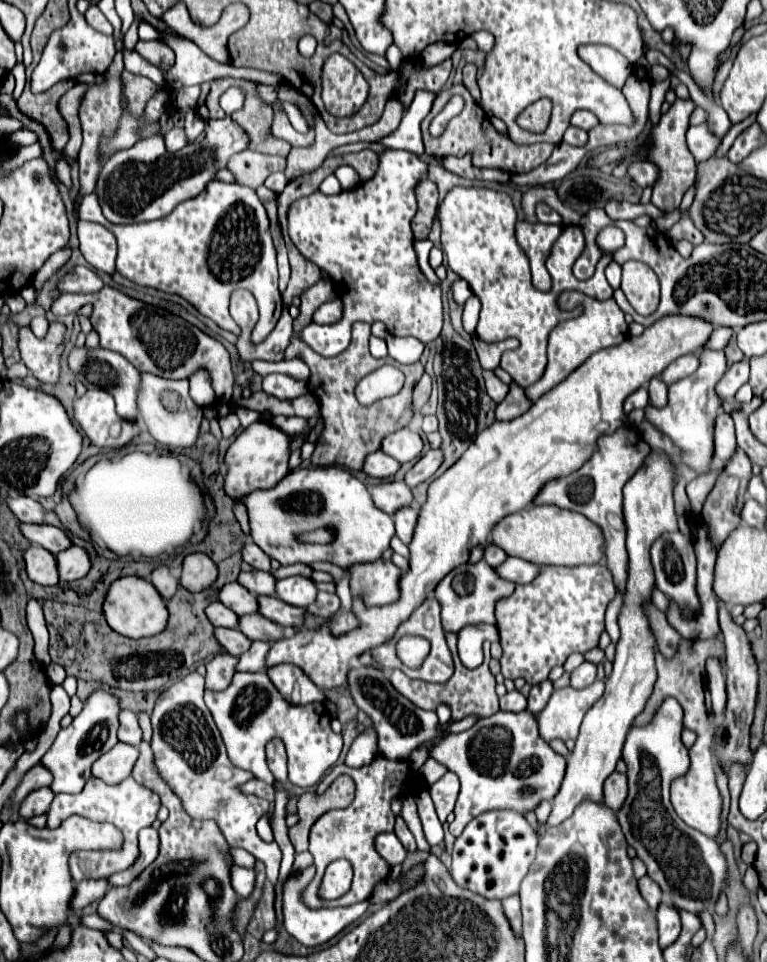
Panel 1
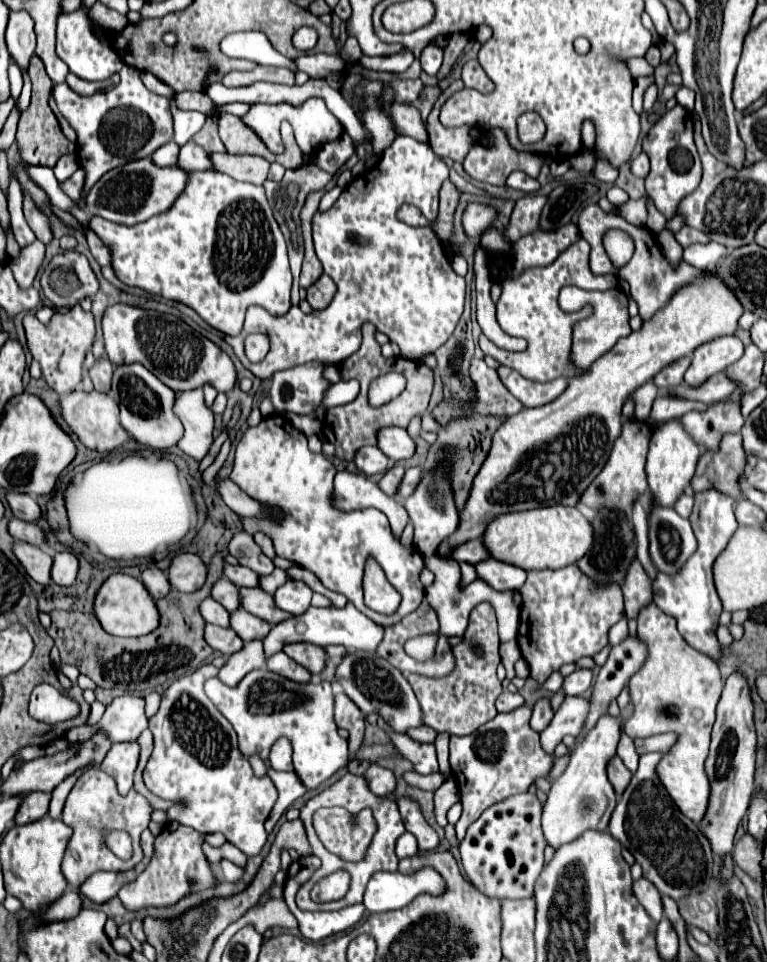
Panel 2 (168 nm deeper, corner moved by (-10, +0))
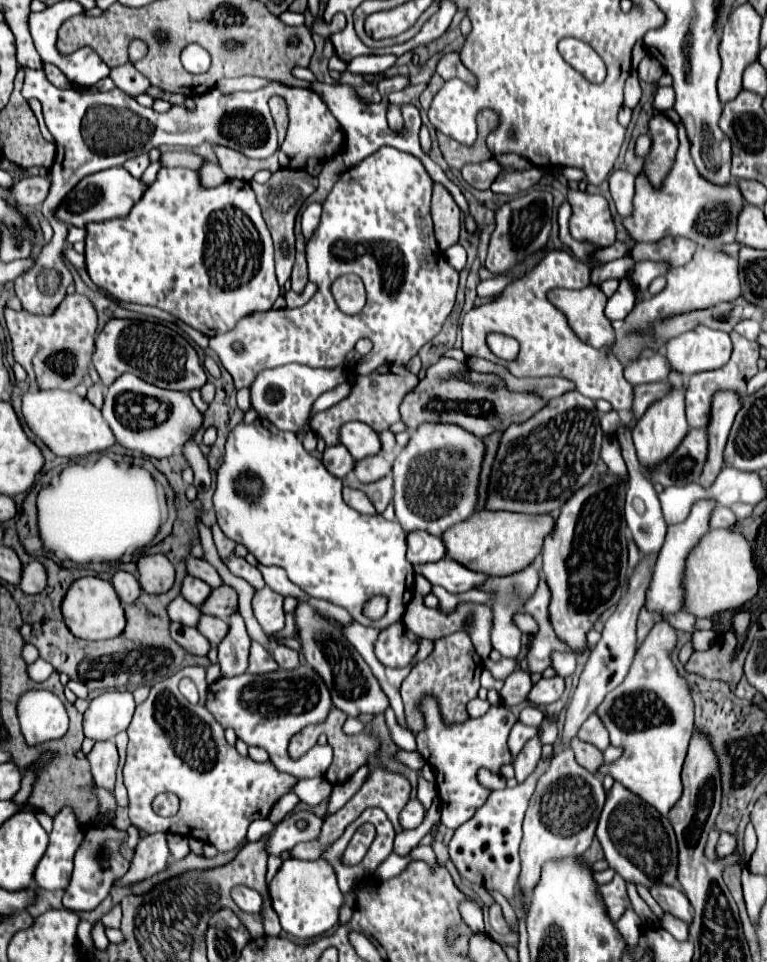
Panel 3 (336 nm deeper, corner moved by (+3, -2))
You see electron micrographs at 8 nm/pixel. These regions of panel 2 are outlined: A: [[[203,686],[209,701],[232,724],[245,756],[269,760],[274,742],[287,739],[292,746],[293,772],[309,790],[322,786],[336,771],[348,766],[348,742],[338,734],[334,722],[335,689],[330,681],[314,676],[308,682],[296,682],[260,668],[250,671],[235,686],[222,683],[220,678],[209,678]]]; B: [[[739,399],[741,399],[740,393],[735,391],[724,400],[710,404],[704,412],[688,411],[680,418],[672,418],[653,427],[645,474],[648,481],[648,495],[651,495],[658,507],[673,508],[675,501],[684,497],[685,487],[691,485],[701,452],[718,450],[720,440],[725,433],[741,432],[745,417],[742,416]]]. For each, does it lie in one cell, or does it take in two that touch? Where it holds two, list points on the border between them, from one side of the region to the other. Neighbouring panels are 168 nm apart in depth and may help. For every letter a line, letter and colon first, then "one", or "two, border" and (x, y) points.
A: one
B: two, border (680, 418), (679, 420), (683, 427), (701, 451)

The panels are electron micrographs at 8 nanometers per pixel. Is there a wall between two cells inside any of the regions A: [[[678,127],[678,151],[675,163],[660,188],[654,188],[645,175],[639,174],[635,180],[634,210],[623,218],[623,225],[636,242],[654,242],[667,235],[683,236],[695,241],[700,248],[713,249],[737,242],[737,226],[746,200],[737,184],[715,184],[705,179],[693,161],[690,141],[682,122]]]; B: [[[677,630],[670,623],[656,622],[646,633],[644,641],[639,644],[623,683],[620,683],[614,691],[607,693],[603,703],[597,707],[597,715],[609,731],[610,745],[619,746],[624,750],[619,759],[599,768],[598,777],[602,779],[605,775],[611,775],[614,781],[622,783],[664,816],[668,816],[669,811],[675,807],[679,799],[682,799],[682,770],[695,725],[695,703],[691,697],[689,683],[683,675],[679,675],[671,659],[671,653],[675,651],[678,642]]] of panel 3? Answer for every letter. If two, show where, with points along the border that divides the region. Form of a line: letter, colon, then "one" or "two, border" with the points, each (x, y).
A: one
B: one

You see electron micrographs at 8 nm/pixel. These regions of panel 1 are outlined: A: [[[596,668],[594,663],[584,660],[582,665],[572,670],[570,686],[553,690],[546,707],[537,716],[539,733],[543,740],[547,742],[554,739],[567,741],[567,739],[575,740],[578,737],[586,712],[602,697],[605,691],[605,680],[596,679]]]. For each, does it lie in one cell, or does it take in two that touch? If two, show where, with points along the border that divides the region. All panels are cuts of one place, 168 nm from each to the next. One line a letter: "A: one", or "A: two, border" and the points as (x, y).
A: two, border (597, 680), (581, 688), (570, 686)

